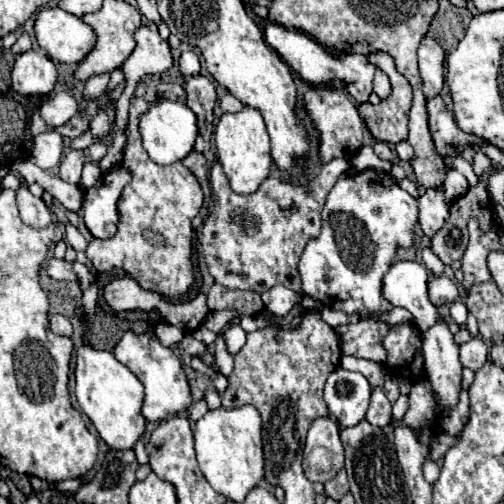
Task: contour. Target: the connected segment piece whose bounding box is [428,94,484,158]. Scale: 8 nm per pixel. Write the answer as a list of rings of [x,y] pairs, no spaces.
[[[440,94],[428,102],[428,116],[430,116],[430,120],[428,120],[430,134],[432,134],[432,140],[434,140],[434,146],[436,146],[436,152],[440,158],[460,156],[468,144],[470,146],[484,144],[482,138],[458,130],[454,118],[452,118],[450,106],[446,104],[446,100]]]

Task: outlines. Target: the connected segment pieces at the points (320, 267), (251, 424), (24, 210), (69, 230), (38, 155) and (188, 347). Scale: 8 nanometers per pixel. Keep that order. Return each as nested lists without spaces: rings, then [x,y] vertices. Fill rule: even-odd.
[[[368,168],[368,170],[338,178],[334,188],[326,196],[326,202],[322,208],[320,236],[308,240],[298,262],[302,294],[320,300],[324,306],[328,296],[336,310],[342,310],[346,314],[360,314],[362,318],[390,312],[394,306],[382,294],[382,278],[392,266],[396,250],[414,246],[416,222],[418,222],[418,200],[412,198],[406,190],[402,190],[390,174]]]
[[[252,404],[240,408],[220,406],[208,410],[194,430],[194,448],[200,470],[210,486],[224,494],[228,500],[240,502],[264,478],[264,452],[262,452],[262,420]]]
[[[18,188],[16,198],[18,198],[20,218],[22,218],[22,222],[26,226],[30,226],[30,228],[46,228],[46,226],[52,224],[52,216],[50,216],[50,212],[48,212],[42,198],[32,196],[28,188]]]
[[[72,224],[66,226],[66,242],[68,242],[76,252],[80,252],[80,250],[86,248],[86,240],[84,240],[84,236],[82,236]]]
[[[42,132],[34,138],[32,162],[44,170],[56,166],[64,152],[64,138],[58,132]]]
[[[186,334],[186,336],[184,336],[184,340],[182,340],[182,348],[184,348],[184,352],[188,352],[190,356],[200,356],[200,354],[207,349],[206,344],[194,340],[192,334]]]

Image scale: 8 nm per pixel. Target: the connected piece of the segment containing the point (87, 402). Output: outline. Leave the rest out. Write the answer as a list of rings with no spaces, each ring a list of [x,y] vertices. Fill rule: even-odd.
[[[82,344],[76,350],[74,376],[76,376],[74,386],[76,400],[84,410],[84,414],[90,418],[90,422],[94,424],[94,428],[98,430],[100,438],[114,450],[134,448],[136,440],[142,438],[146,424],[140,412],[144,400],[144,386],[140,384],[140,380],[124,364],[120,364],[112,352],[96,350],[88,344]]]

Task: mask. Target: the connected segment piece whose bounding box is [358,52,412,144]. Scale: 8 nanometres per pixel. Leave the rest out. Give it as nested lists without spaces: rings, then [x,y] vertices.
[[[372,52],[368,58],[370,58],[370,62],[372,62],[374,66],[378,66],[380,70],[384,70],[384,72],[390,76],[392,94],[390,94],[386,100],[382,100],[378,106],[374,106],[374,104],[370,104],[370,102],[360,104],[360,106],[358,106],[358,112],[360,112],[360,116],[364,118],[368,130],[372,132],[372,136],[374,136],[376,140],[380,140],[380,142],[390,142],[390,144],[402,142],[402,140],[408,138],[408,112],[410,112],[410,106],[412,106],[412,88],[410,88],[408,80],[396,70],[394,60],[392,60],[390,54],[386,54],[386,52]]]

